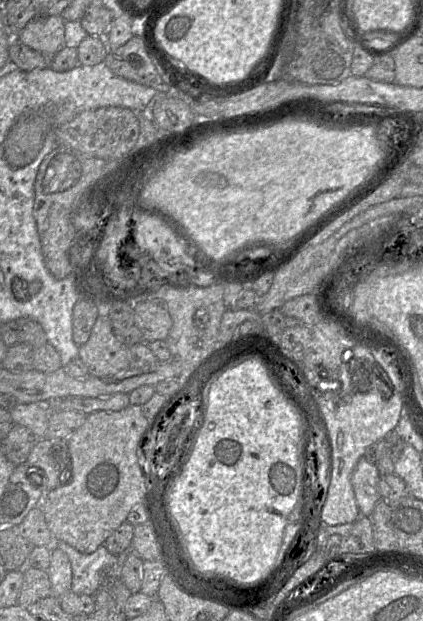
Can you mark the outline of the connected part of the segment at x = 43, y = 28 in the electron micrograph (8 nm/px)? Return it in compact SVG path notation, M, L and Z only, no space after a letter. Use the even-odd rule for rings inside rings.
M48 16L31 20L17 35L17 40L46 57L53 57L65 47L64 34L64 19Z

